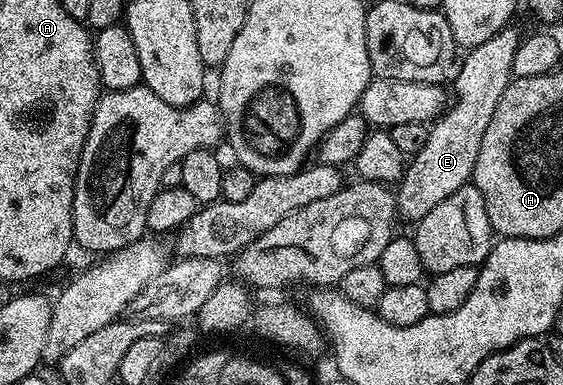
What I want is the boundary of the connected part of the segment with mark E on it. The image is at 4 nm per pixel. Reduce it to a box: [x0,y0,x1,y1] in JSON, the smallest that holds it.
[396,26,523,221]

